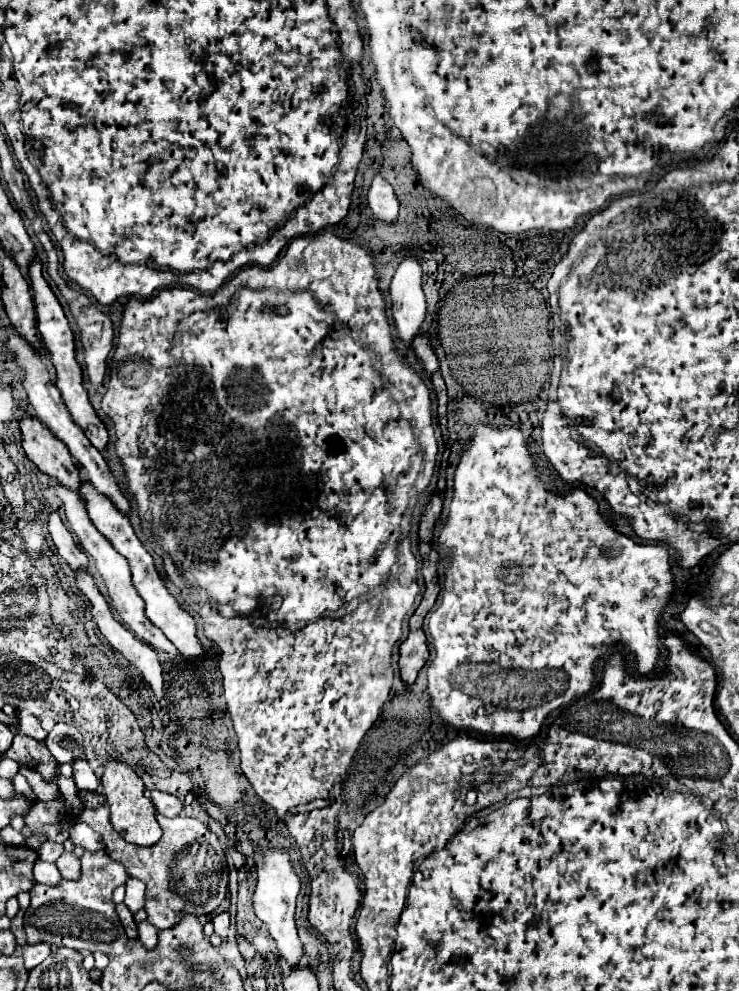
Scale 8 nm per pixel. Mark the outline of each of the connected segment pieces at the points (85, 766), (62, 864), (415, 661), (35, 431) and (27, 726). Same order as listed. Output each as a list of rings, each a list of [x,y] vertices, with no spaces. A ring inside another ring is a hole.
[[[82,758],[74,760],[72,768],[74,768],[72,778],[74,778],[74,782],[76,782],[78,790],[90,790],[90,792],[100,790],[98,778],[96,778],[96,774],[92,772],[92,768],[90,768],[90,764],[88,764],[86,760],[82,760]]]
[[[64,852],[58,862],[56,862],[62,878],[70,878],[70,880],[78,880],[80,878],[80,860],[72,854],[72,852]]]
[[[420,642],[418,647],[414,645],[414,651],[409,655],[400,655],[399,669],[403,682],[412,685],[418,676],[420,669],[429,657],[429,650],[426,642]]]
[[[24,414],[20,420],[22,448],[26,456],[48,476],[56,478],[66,488],[80,488],[80,472],[66,448],[54,432],[36,416]]]
[[[20,716],[20,724],[18,726],[14,726],[14,728],[10,728],[14,734],[16,732],[26,732],[26,736],[32,736],[34,740],[38,740],[38,742],[44,742],[44,738],[46,738],[46,732],[44,732],[44,728],[40,726],[40,722],[34,718],[34,716]]]

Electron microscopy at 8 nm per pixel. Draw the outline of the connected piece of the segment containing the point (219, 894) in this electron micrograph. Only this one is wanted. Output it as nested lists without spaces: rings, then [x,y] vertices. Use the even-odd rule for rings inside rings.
[[[108,804],[94,808],[94,810],[82,810],[82,814],[74,816],[74,822],[84,822],[88,824],[94,832],[98,832],[104,838],[106,844],[106,852],[110,854],[112,860],[118,860],[120,864],[124,864],[128,876],[138,878],[146,884],[146,912],[148,912],[148,922],[152,926],[156,926],[158,930],[166,930],[172,928],[180,922],[182,916],[186,914],[194,914],[194,916],[210,916],[224,898],[228,898],[228,864],[226,864],[226,854],[224,848],[218,840],[218,836],[200,820],[190,818],[190,816],[174,816],[174,818],[166,818],[158,814],[158,824],[162,828],[162,838],[152,844],[152,846],[136,846],[136,844],[128,844],[124,842],[118,832],[114,832],[112,824],[110,824],[110,810]],[[190,844],[204,844],[204,846],[212,846],[214,852],[218,854],[218,874],[216,878],[204,878],[192,884],[192,888],[170,888],[172,882],[172,866],[176,862],[176,856]]]

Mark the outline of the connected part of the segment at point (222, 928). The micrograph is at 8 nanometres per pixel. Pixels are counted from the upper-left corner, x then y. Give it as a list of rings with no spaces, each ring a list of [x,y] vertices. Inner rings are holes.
[[[222,912],[218,916],[212,918],[212,924],[214,924],[214,932],[220,936],[220,938],[226,938],[228,936],[228,926],[230,926],[230,916],[228,912]]]

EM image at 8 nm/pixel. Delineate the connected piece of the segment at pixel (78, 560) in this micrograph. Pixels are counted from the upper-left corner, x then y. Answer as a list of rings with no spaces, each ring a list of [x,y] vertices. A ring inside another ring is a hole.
[[[50,512],[50,520],[48,520],[48,532],[58,548],[58,554],[70,564],[70,568],[86,568],[88,570],[88,556],[86,552],[82,552],[72,534],[68,532],[68,528],[64,526],[62,518],[58,516],[58,512]]]

